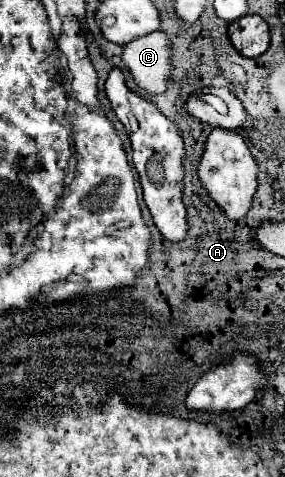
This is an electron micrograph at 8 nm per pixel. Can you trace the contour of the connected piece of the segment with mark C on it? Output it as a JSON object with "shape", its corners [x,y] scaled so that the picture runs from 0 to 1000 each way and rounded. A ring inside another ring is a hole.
{"shape":[[[565,65],[481,78],[432,94],[425,132],[453,145],[460,161],[523,199],[579,191],[600,128],[593,128],[593,82]]]}

